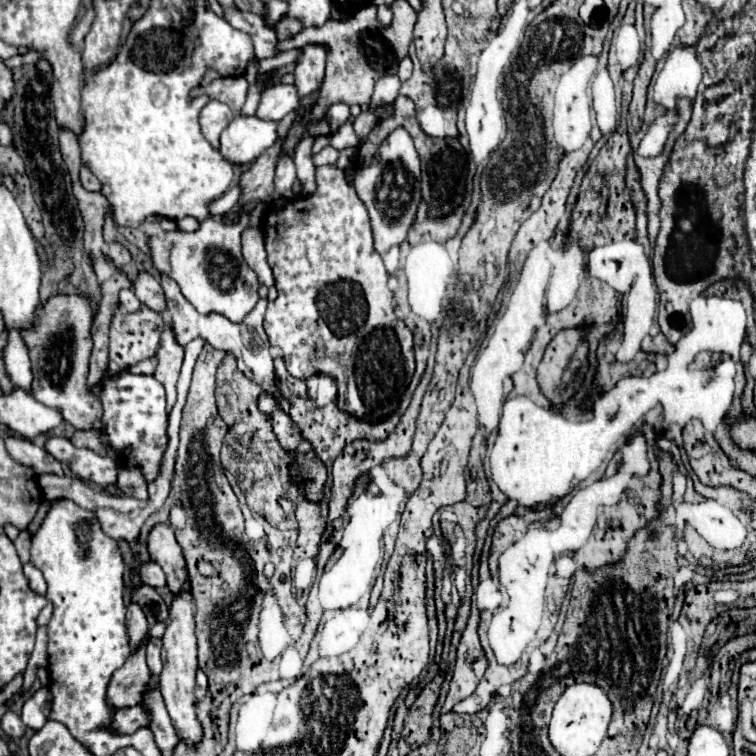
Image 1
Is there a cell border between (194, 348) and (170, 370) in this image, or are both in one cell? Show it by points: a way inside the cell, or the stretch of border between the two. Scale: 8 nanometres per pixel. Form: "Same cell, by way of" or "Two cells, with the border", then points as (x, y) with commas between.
Two cells, with the border (169, 413), (171, 412), (173, 406), (176, 404), (176, 385), (178, 382), (178, 378), (180, 376), (180, 371), (185, 356), (185, 345)

